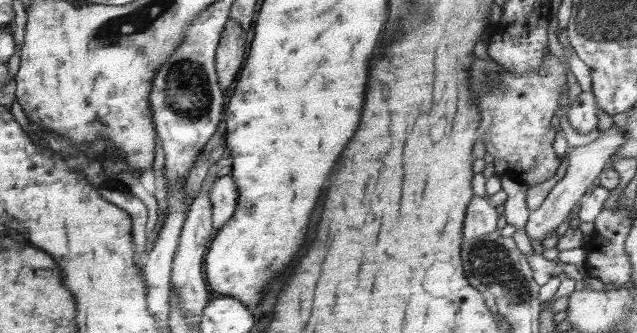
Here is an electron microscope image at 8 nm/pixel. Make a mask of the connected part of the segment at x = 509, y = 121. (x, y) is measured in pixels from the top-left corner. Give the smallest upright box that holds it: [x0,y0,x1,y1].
[473,51,567,187]

